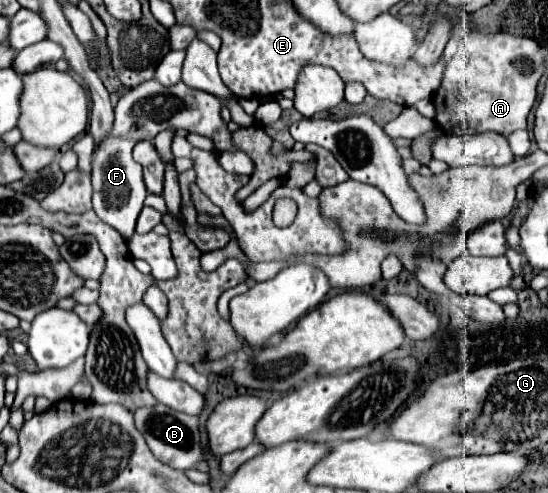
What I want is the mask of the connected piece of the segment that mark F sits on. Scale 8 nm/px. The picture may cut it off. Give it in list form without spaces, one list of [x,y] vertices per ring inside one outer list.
[[[151,79],[129,89],[115,105],[115,121],[107,137],[109,143],[101,143],[93,151],[91,181],[93,181],[93,211],[97,213],[97,217],[109,223],[113,229],[117,229],[125,239],[129,239],[135,233],[135,221],[143,209],[147,189],[143,183],[141,165],[133,161],[131,149],[135,143],[143,139],[155,139],[157,133],[175,127],[175,129],[187,129],[189,133],[211,137],[215,143],[215,151],[235,151],[231,143],[231,133],[223,123],[219,109],[221,109],[219,99],[215,101],[213,95],[195,91],[187,87],[183,81],[171,87],[163,87],[161,83]]]

